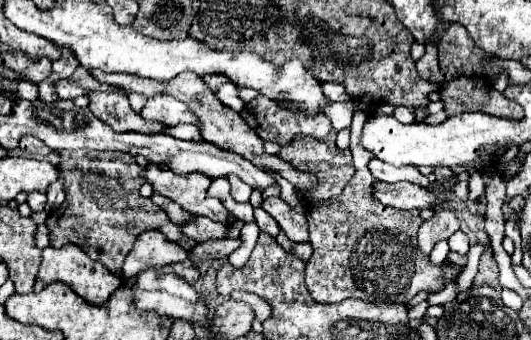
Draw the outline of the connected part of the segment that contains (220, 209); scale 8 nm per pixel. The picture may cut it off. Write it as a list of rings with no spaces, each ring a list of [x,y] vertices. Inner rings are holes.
[[[156,164],[144,170],[144,178],[154,186],[156,192],[168,196],[176,204],[180,204],[186,212],[194,216],[208,216],[220,224],[230,224],[230,212],[220,204],[220,200],[210,198],[206,194],[210,186],[210,178],[202,172],[192,172],[178,176],[168,170],[160,170]]]

